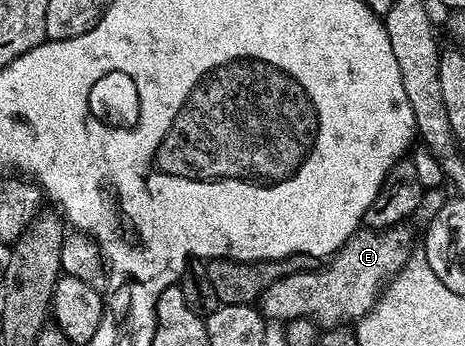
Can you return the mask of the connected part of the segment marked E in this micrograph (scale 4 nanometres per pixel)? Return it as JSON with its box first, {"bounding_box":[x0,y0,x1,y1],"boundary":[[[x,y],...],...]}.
{"bounding_box":[258,226,412,330],"boundary":[[[393,226],[379,230],[357,230],[327,261],[325,268],[313,267],[307,272],[292,272],[289,276],[278,278],[273,284],[265,288],[258,297],[258,307],[265,317],[272,322],[287,322],[303,320],[305,318],[315,322],[321,329],[332,330],[344,319],[359,321],[376,304],[380,293],[388,286],[388,281],[408,263],[412,253],[412,232],[406,226]]]}

